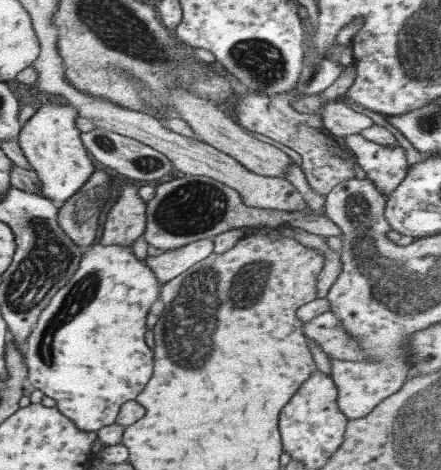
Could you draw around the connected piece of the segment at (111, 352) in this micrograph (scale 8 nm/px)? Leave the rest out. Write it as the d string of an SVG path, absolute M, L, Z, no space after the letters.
M99 243L90 246L88 249L85 248L85 253L81 257L78 270L73 274L69 282L53 296L49 304L43 309L43 312L39 314L37 325L28 336L26 352L24 353L25 363L27 368L29 368L29 380L35 388L43 391L45 396L57 401L55 406L61 411L61 414L73 420L79 430L97 432L103 426L115 423L121 406L129 400L136 400L137 396L145 388L145 384L149 382L151 372L153 372L153 354L151 354L151 349L147 348L145 341L145 333L147 332L146 318L149 314L149 309L158 300L159 288L156 275L144 262L135 257L132 247L117 244L103 245Z

